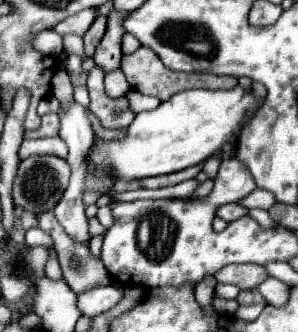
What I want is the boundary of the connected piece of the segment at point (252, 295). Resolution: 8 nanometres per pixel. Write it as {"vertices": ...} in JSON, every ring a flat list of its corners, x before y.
{"vertices":[[242,290,237,296,237,302,241,306,249,306,249,304,263,303,267,305,266,300,261,296,261,294,256,290]]}

